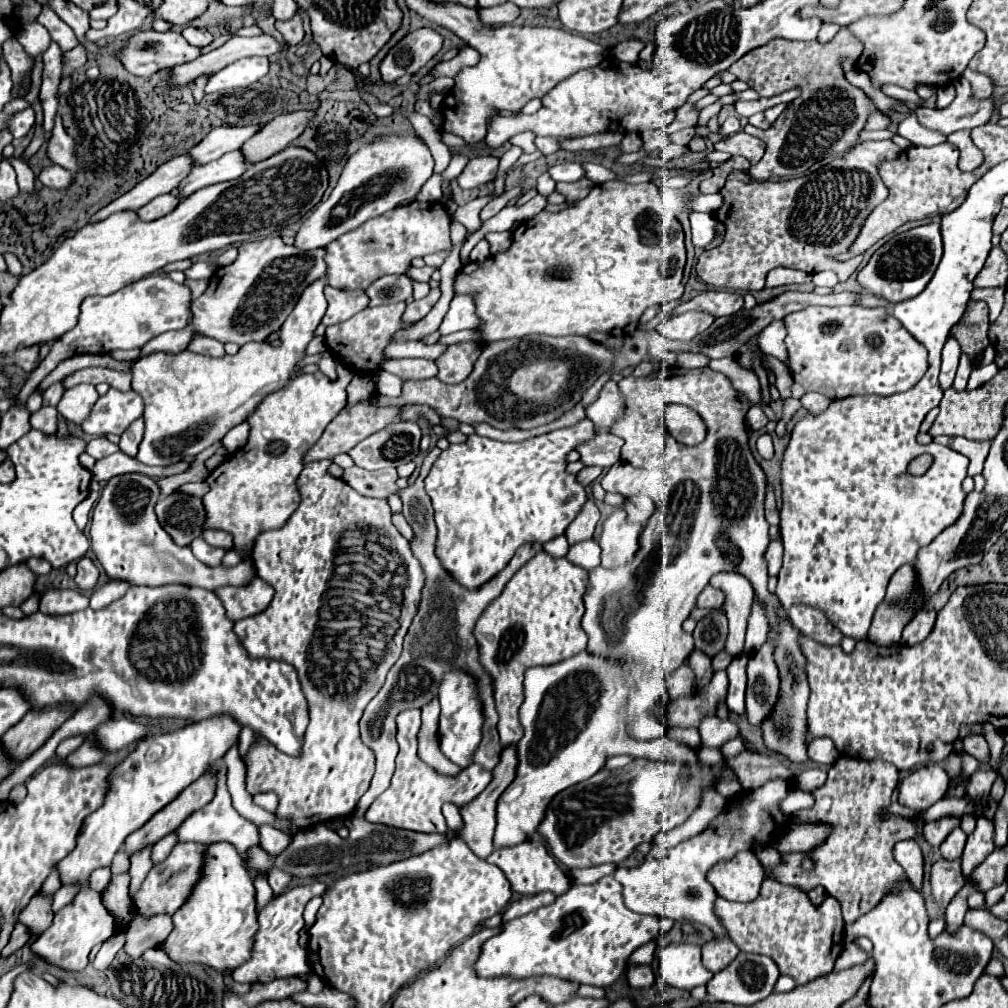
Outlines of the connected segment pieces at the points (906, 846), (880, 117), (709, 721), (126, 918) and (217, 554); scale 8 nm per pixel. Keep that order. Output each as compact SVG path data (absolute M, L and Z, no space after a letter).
M903 841L893 847L893 859L903 867L913 889L921 893L923 889L923 855L915 841Z
M875 111L875 113L871 113L865 129L867 129L867 131L871 131L871 129L885 129L887 125L889 125L889 119L887 119L881 111Z
M707 715L699 723L699 735L701 743L707 747L721 747L725 741L733 739L737 735L737 725L731 721L721 721L717 715Z
M113 875L105 891L101 893L102 903L115 917L117 925L123 926L132 919L129 898L129 875Z
M195 539L191 543L191 549L193 549L193 555L197 555L197 559L201 563L205 563L207 567L217 567L221 565L221 559L225 555L223 549L217 549L217 547L211 547L209 543L205 543L203 539Z

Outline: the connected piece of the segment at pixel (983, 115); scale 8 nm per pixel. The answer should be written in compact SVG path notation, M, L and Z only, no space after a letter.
M965 77L953 81L957 89L955 101L947 109L917 109L917 119L921 125L929 129L937 129L945 135L957 129L975 129L989 123L995 101L993 99L975 99L971 91L971 83Z

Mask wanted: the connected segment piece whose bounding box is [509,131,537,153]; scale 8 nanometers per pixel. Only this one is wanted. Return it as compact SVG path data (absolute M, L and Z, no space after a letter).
M527 131L527 133L521 133L521 135L511 137L511 139L509 139L509 143L511 143L511 145L521 147L521 149L523 149L523 153L533 153L533 151L537 149L537 147L533 145L533 139L535 139L535 135L529 135L529 131Z

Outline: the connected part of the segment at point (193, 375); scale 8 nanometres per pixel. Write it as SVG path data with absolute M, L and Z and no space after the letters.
M323 277L305 287L295 309L281 327L281 347L249 343L241 347L237 355L225 355L221 359L203 357L191 351L139 359L133 365L131 381L131 389L145 401L145 437L139 445L137 459L145 465L165 467L187 455L197 455L223 439L229 429L243 423L269 393L283 389L291 381L297 361L305 355L305 347L325 315L327 301L323 289Z

